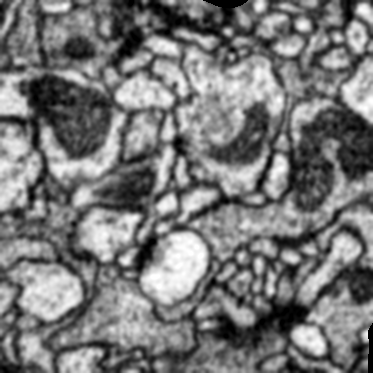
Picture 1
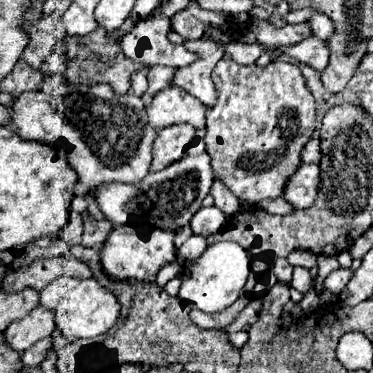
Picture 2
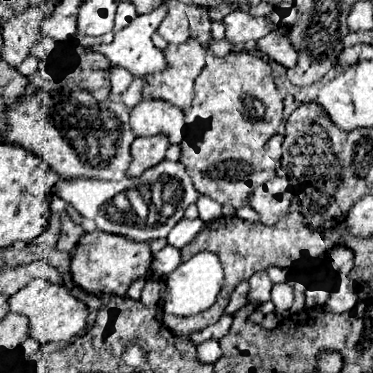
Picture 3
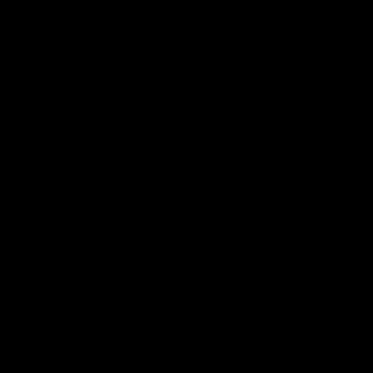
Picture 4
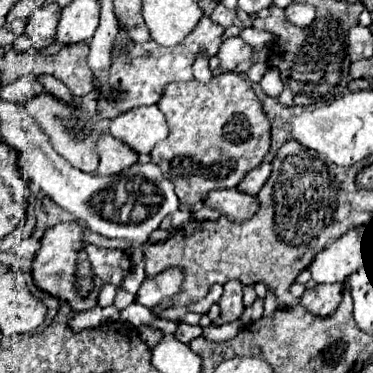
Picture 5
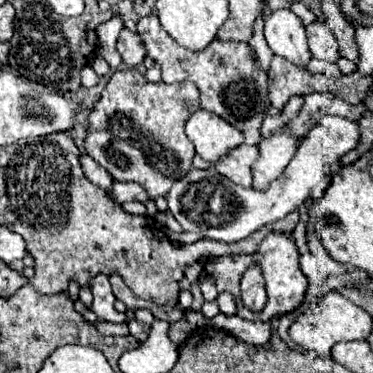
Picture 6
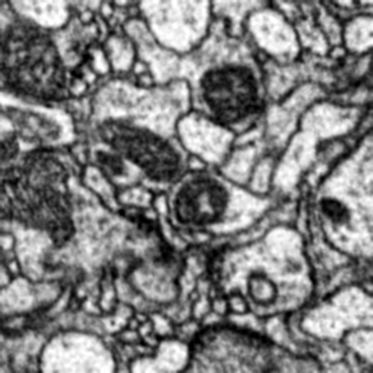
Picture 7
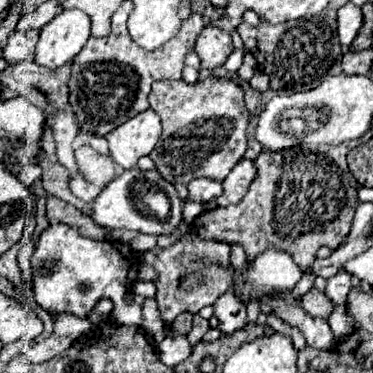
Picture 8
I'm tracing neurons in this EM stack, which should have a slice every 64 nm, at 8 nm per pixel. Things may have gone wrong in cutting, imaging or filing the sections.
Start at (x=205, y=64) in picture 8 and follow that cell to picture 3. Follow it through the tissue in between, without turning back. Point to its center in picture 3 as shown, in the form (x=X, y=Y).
(x=240, y=27)

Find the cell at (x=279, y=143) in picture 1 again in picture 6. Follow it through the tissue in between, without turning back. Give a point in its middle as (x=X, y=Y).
(x=95, y=174)

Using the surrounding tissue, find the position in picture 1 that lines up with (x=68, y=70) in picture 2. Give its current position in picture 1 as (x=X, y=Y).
(x=36, y=55)

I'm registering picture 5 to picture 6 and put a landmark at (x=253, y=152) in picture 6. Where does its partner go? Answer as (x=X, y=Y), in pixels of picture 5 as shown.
(x=94, y=145)

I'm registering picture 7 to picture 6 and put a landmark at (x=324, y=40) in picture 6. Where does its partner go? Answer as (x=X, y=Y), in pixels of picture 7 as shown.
(x=307, y=27)

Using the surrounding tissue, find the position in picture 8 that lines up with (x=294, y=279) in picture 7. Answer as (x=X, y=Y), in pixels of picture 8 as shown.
(x=53, y=277)

